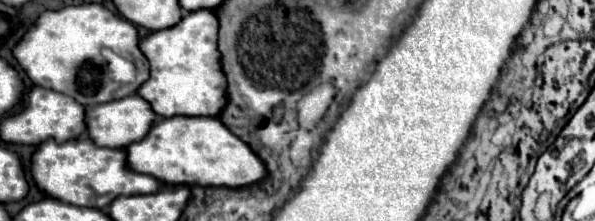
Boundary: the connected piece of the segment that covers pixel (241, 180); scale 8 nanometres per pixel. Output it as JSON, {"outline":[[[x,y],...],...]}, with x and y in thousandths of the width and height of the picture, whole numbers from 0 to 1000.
{"outline":[[[267,534],[240,633],[213,670],[213,733],[220,769],[261,796],[281,833],[405,851],[449,796],[442,724],[405,624],[385,597],[368,534]]]}

